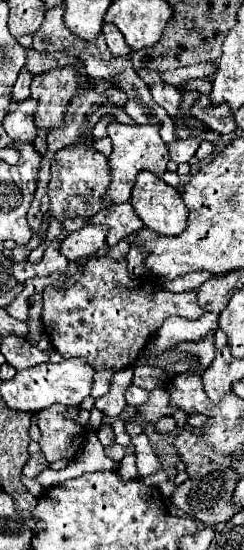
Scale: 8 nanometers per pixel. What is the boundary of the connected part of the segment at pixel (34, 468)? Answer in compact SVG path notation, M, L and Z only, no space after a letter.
M31 442L31 446L29 446L29 454L31 454L31 458L29 458L29 462L25 464L23 474L25 474L25 476L29 476L29 478L35 478L41 470L45 470L45 468L47 468L47 460L43 458L41 448L39 448L39 444L37 444L37 442Z

